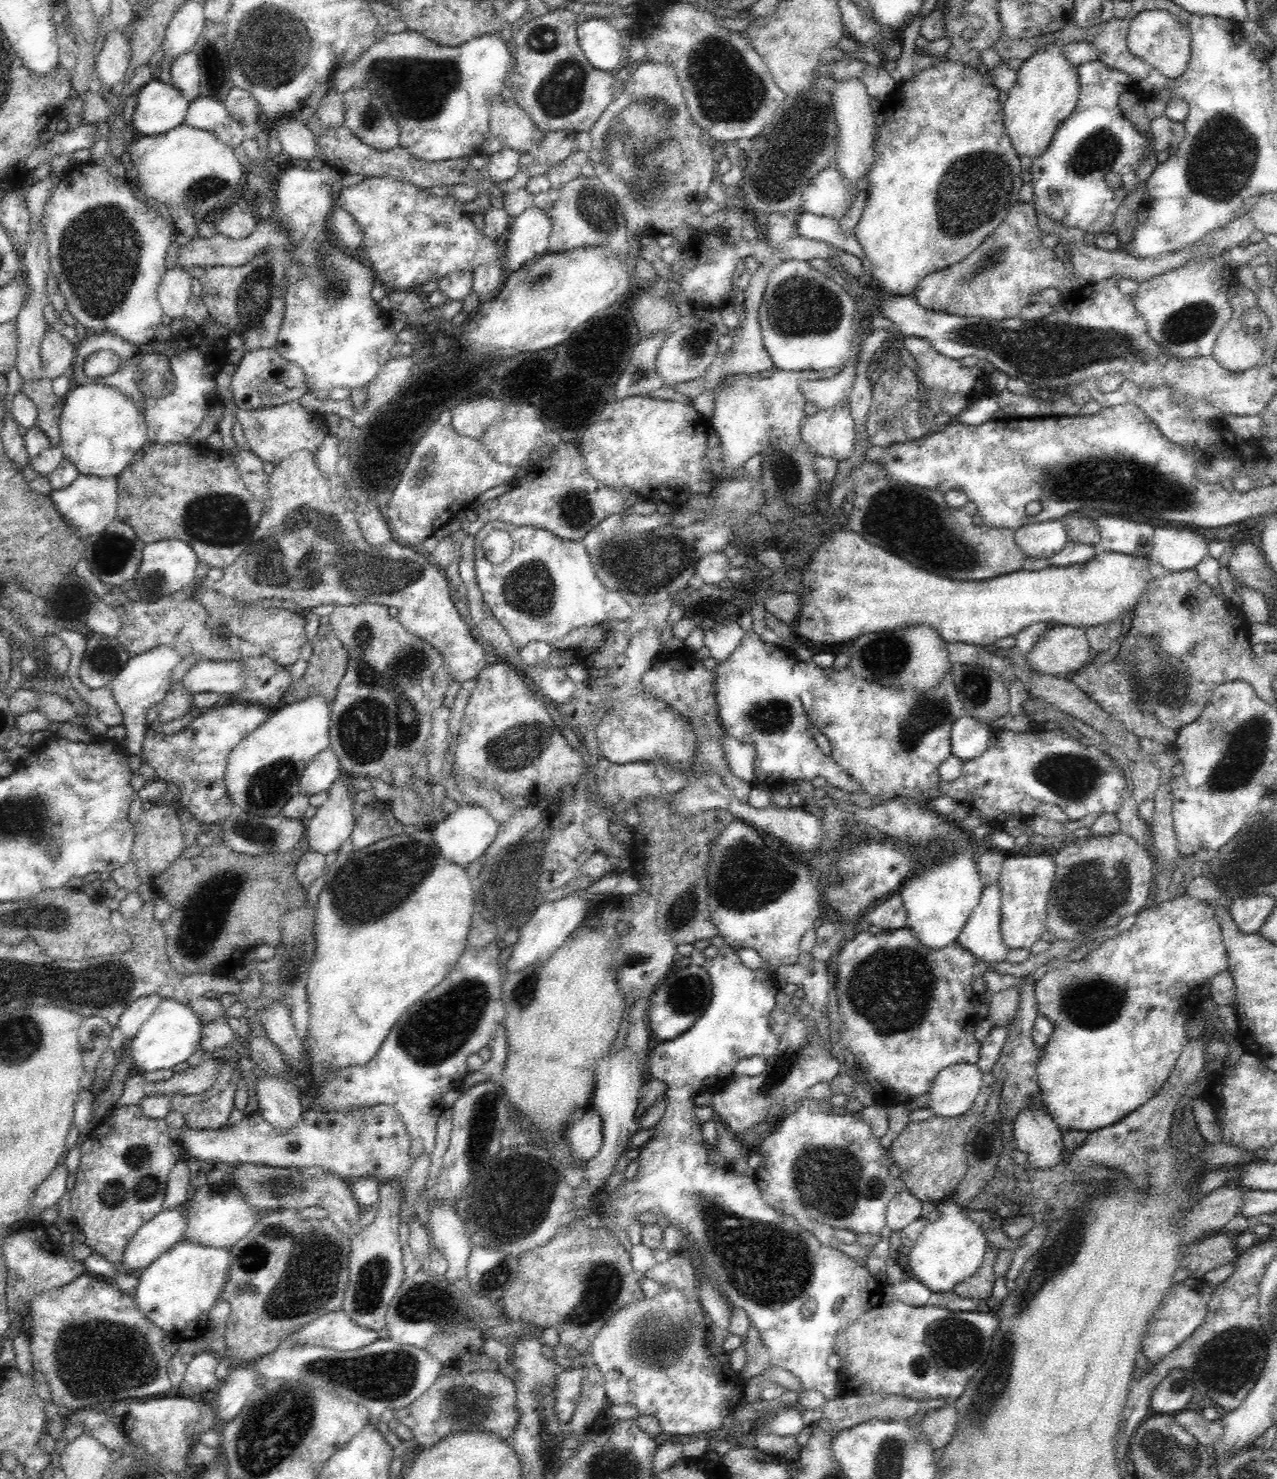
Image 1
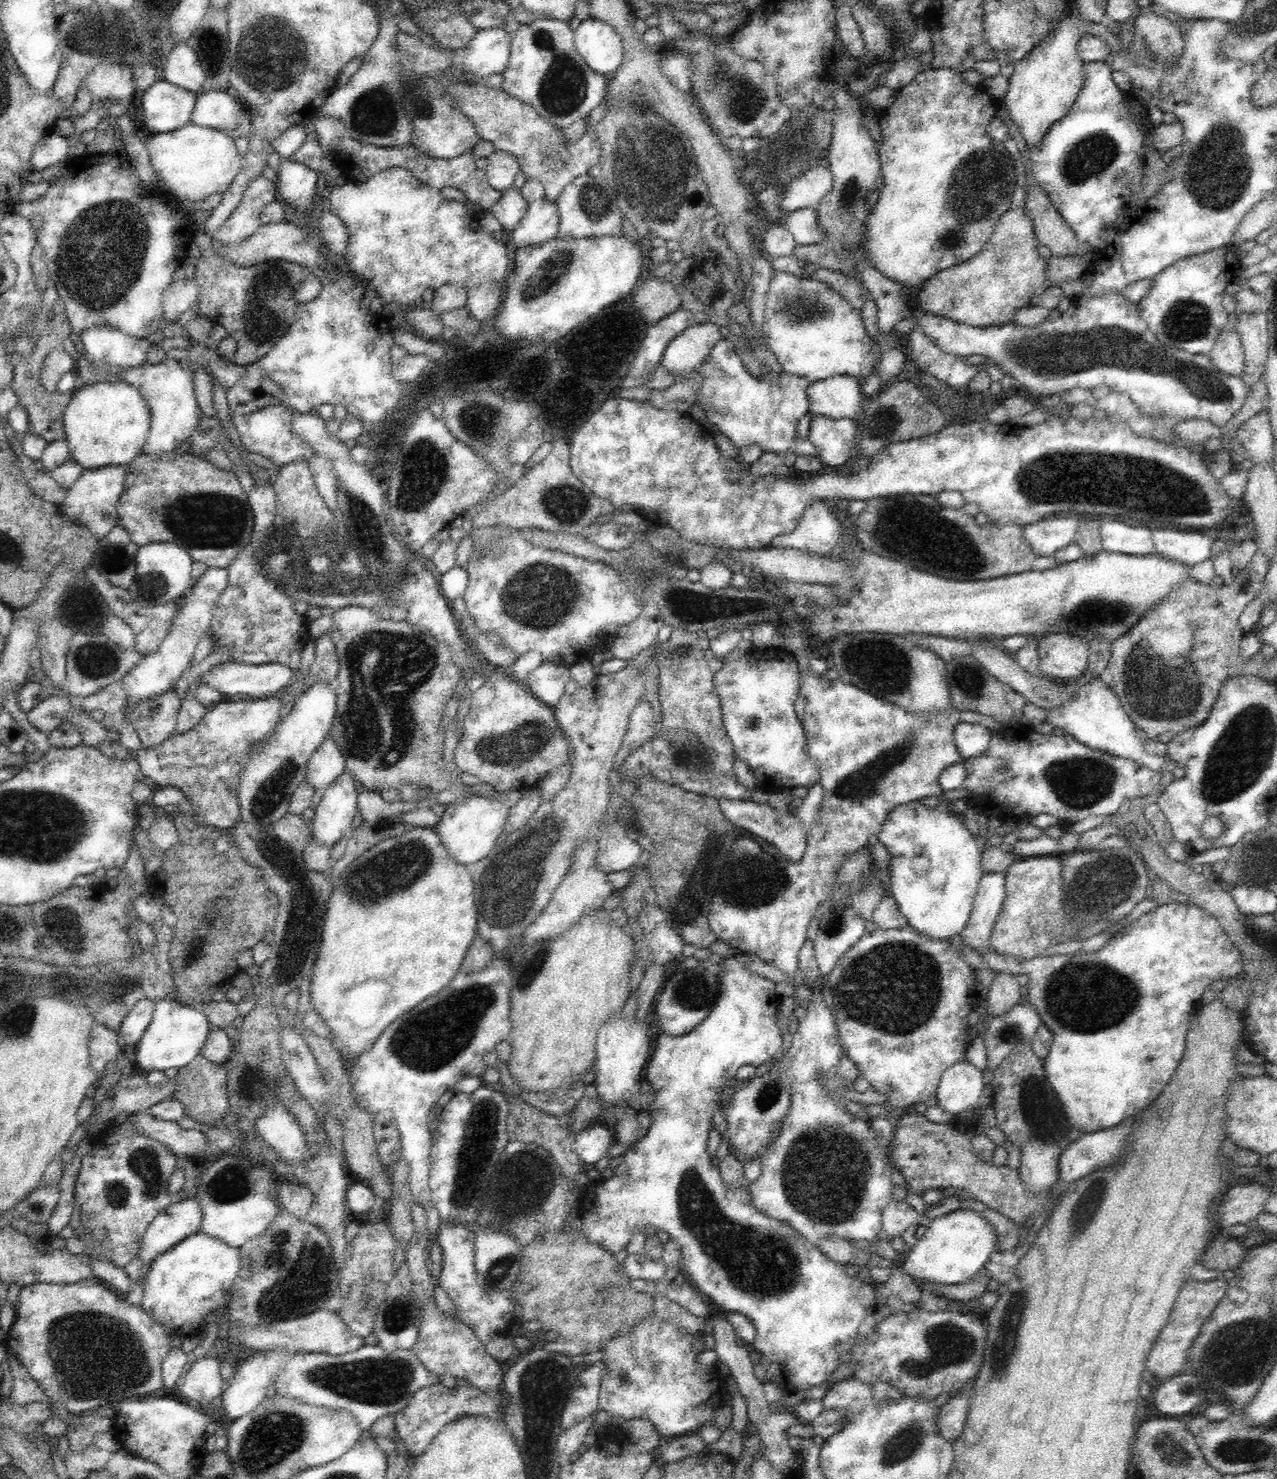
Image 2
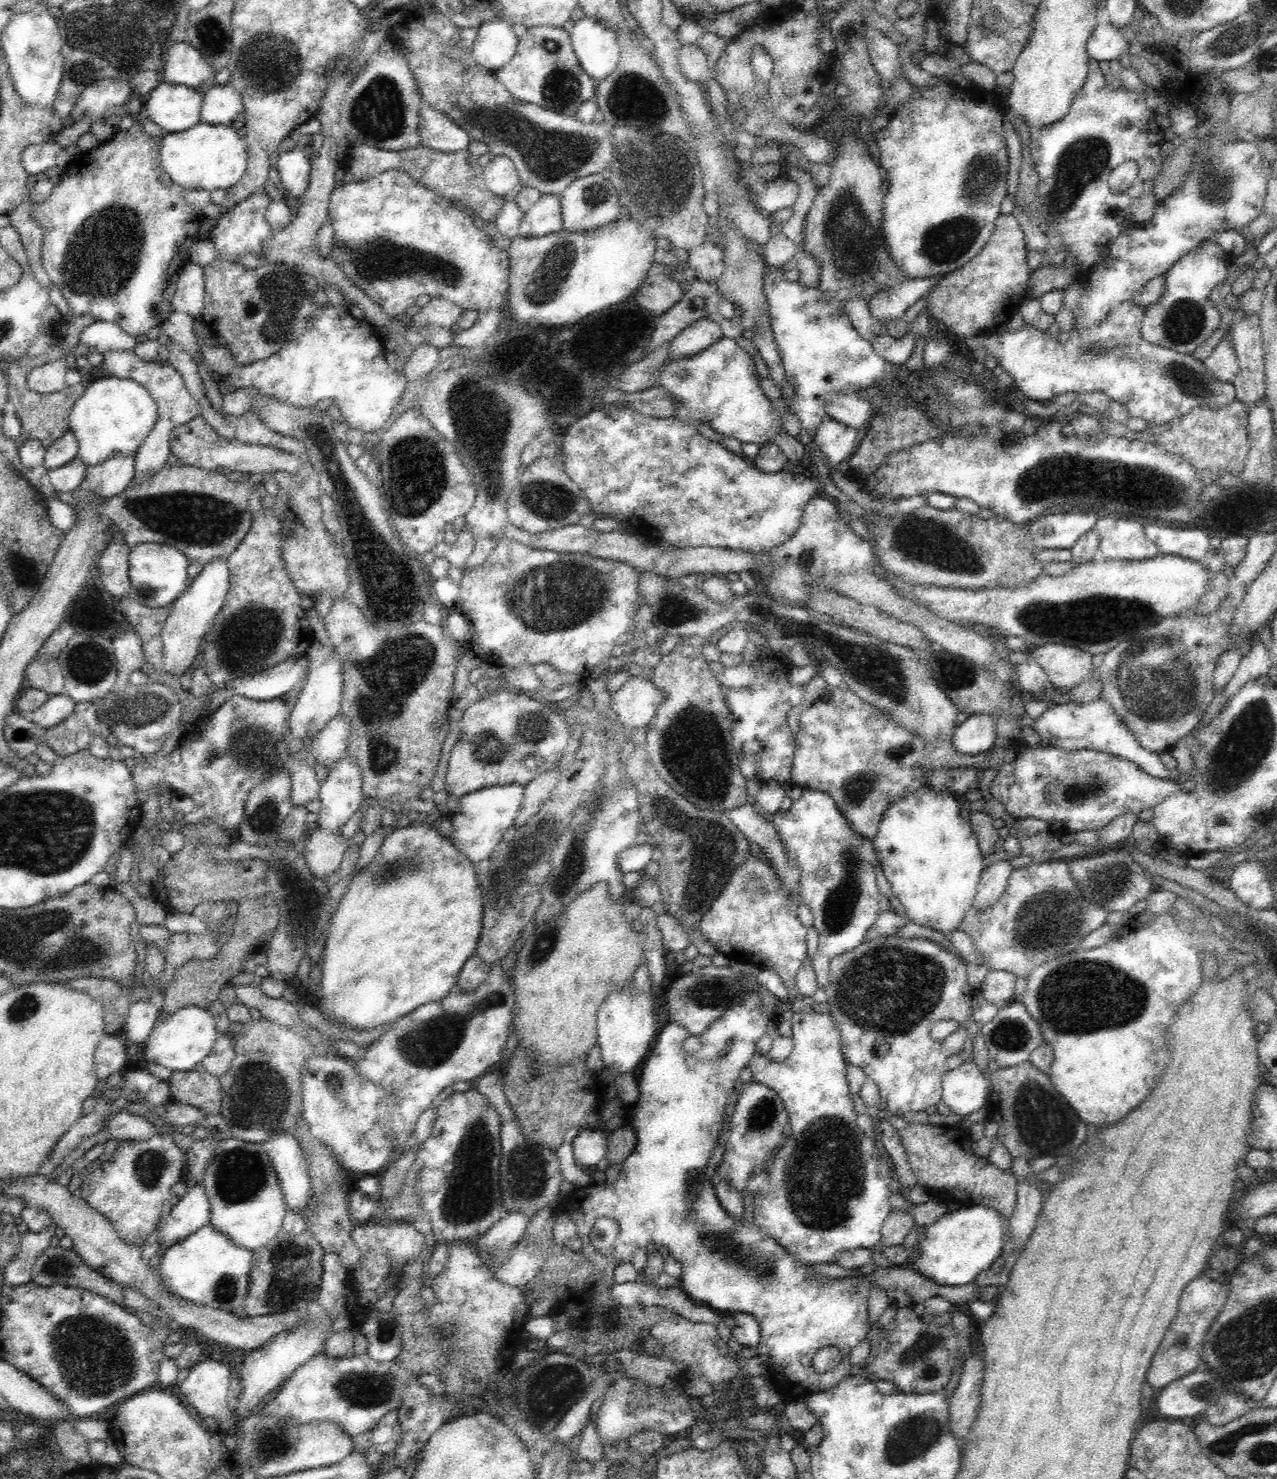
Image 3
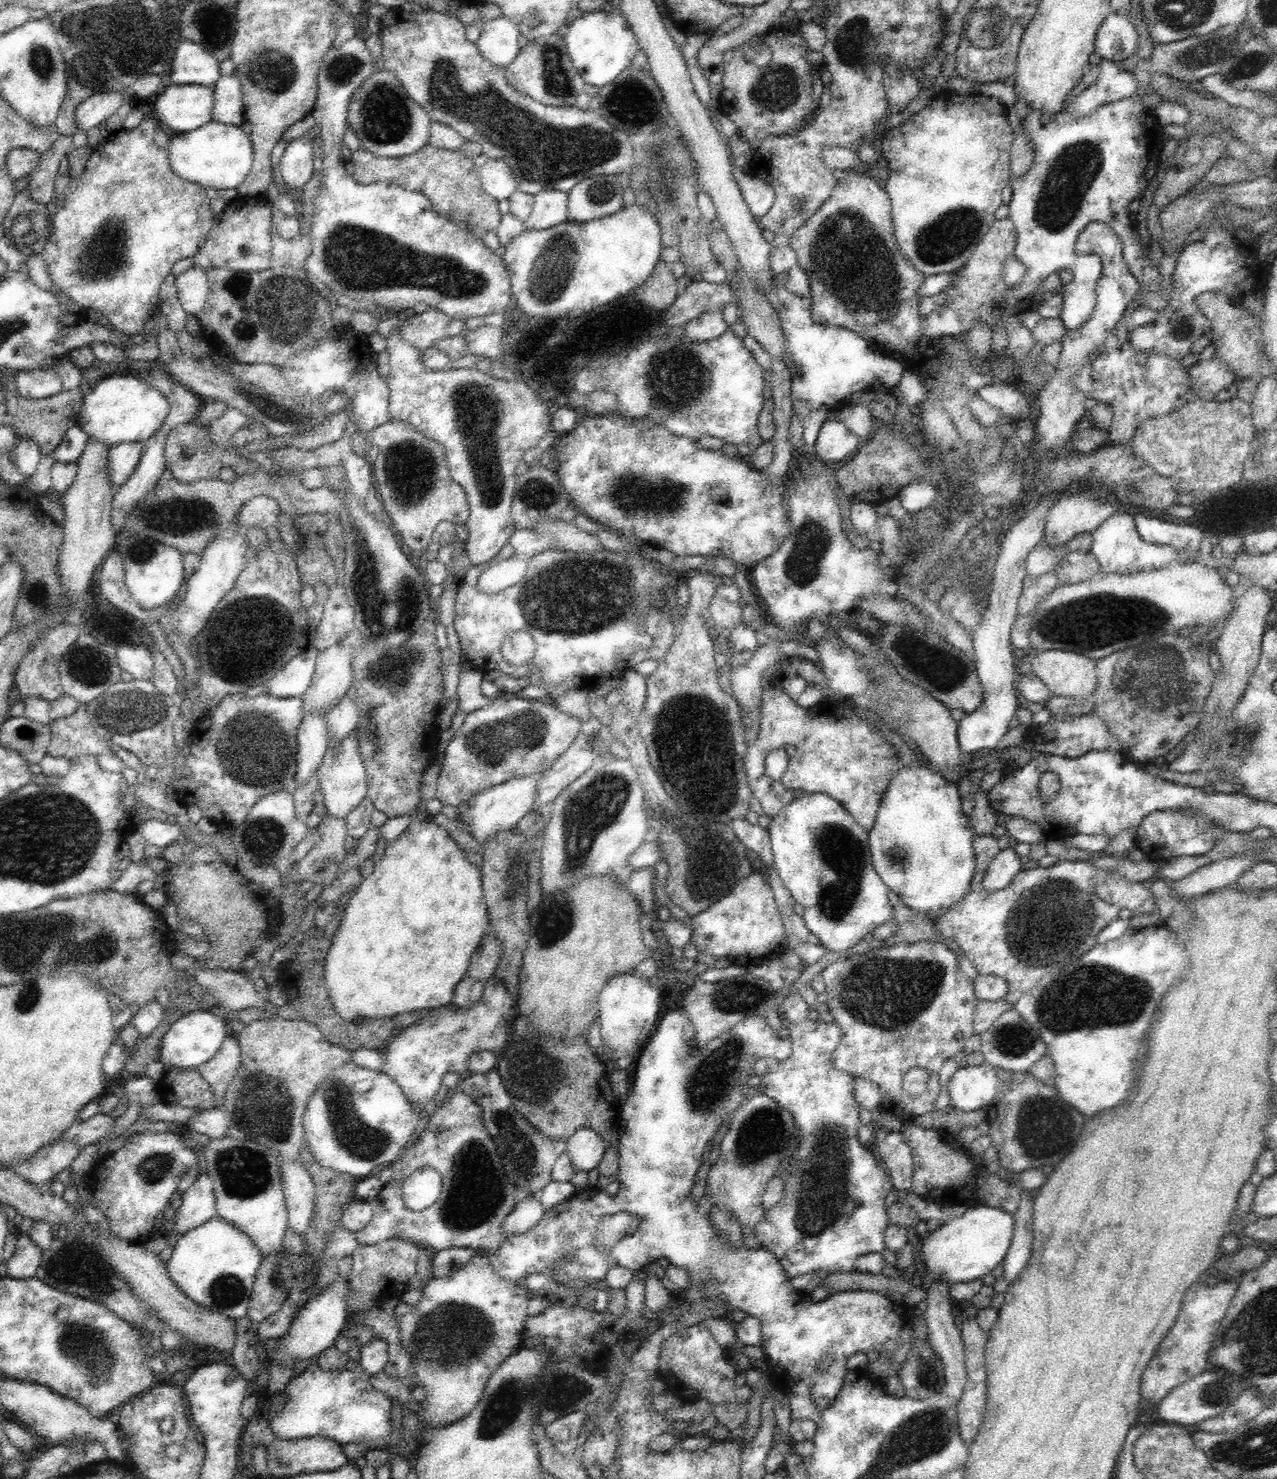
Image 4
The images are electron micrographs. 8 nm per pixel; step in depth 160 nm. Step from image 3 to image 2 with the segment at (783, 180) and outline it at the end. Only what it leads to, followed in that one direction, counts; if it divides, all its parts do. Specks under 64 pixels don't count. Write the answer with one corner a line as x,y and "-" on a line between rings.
812,166
808,172
801,172
786,187
781,198
781,210
788,214
799,208
817,210
818,204
833,187
831,170
826,166

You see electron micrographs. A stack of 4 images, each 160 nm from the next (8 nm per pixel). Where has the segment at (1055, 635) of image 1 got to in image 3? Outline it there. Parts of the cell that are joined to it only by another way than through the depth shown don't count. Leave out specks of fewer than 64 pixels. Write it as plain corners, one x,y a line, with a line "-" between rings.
1048,642
1033,648
1030,656
1047,674
1053,692
1069,691
1093,668
1093,655
1075,646

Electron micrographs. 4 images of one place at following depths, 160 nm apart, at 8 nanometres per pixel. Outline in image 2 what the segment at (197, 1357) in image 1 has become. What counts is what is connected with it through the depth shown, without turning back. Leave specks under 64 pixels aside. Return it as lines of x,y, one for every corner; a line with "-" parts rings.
216,1358
196,1359
190,1370
185,1370
178,1384
178,1396
185,1402
203,1407
220,1397
223,1380
220,1376
221,1360

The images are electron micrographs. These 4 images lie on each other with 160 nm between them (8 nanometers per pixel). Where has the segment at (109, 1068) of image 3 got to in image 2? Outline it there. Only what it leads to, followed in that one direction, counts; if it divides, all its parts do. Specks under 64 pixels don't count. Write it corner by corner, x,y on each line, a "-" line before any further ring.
94,1022
88,1036
89,1064
99,1078
104,1076
108,1062
116,1061
122,1049
118,1044
118,1033
103,1024

